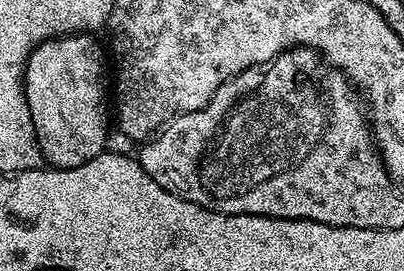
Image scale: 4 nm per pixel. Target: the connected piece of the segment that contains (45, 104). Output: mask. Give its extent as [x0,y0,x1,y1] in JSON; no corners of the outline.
[23,32,109,170]

